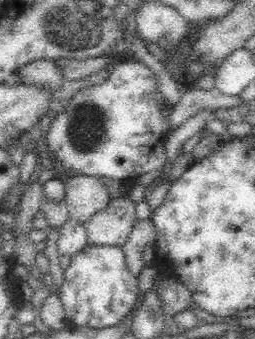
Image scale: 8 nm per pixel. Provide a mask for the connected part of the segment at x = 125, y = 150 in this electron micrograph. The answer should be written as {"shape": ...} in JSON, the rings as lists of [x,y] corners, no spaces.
{"shape":[[[123,60],[123,62],[117,62],[108,70],[108,76],[106,80],[101,84],[91,85],[85,89],[77,91],[69,100],[63,102],[63,106],[59,106],[57,110],[57,116],[53,118],[50,124],[49,130],[46,134],[46,146],[48,153],[45,155],[51,163],[57,163],[61,165],[61,169],[73,169],[77,171],[77,174],[83,174],[92,177],[106,176],[107,178],[113,178],[122,182],[130,179],[137,179],[142,174],[147,174],[157,169],[161,169],[163,164],[166,164],[167,154],[165,153],[165,141],[167,133],[173,130],[170,121],[163,119],[161,115],[161,109],[163,105],[159,105],[157,100],[153,99],[152,94],[157,91],[155,86],[157,80],[155,80],[156,74],[150,69],[149,66],[142,62],[135,60]]]}

